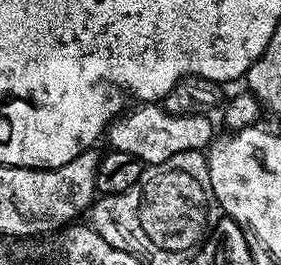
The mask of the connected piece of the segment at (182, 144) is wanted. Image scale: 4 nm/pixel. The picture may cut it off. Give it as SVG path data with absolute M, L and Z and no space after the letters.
M145 102L134 112L121 116L112 121L107 129L108 147L115 152L135 154L142 165L162 164L167 158L175 158L175 154L184 152L200 152L208 149L215 138L213 124L208 115L176 116L164 111L157 102Z

